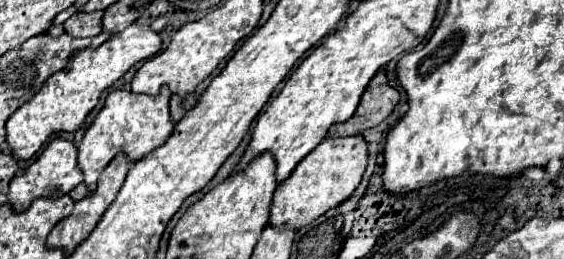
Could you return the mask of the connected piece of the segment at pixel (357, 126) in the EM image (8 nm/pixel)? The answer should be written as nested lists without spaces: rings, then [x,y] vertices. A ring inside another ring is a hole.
[[[380,69],[376,73],[376,77],[368,83],[368,89],[364,91],[364,97],[360,99],[356,113],[348,121],[332,125],[328,135],[330,137],[358,135],[364,129],[376,127],[378,123],[382,123],[392,113],[398,99],[400,99],[400,93],[388,83],[386,71]]]

